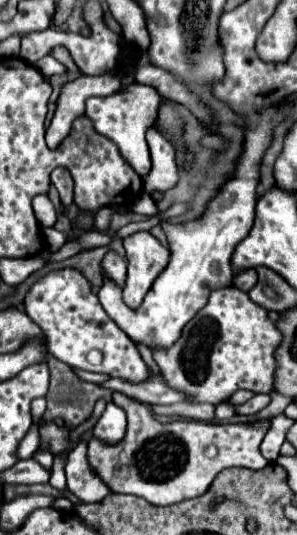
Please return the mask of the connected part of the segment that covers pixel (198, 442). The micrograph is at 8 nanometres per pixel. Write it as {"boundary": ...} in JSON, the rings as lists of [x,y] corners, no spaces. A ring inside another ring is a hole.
{"boundary":[[[113,392],[113,402],[121,406],[129,418],[123,444],[121,440],[115,444],[101,442],[97,438],[89,440],[89,462],[113,492],[135,494],[155,506],[169,506],[203,496],[213,478],[225,468],[243,466],[261,470],[269,464],[259,452],[259,444],[267,432],[265,424],[201,424],[187,420],[161,424],[151,418],[149,406],[143,402],[135,402],[121,392]],[[209,446],[219,450],[217,456],[205,456]]]}

